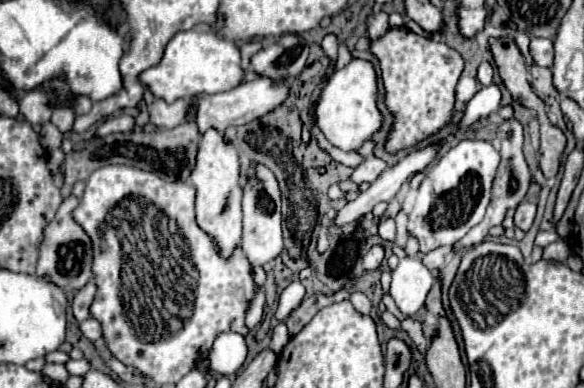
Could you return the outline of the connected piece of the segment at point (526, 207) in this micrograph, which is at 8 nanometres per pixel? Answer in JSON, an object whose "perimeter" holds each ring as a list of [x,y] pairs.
{"perimeter":[[[520,202],[516,206],[516,212],[514,212],[514,226],[522,228],[526,232],[532,226],[534,216],[536,216],[536,204],[532,204],[532,202]]]}

